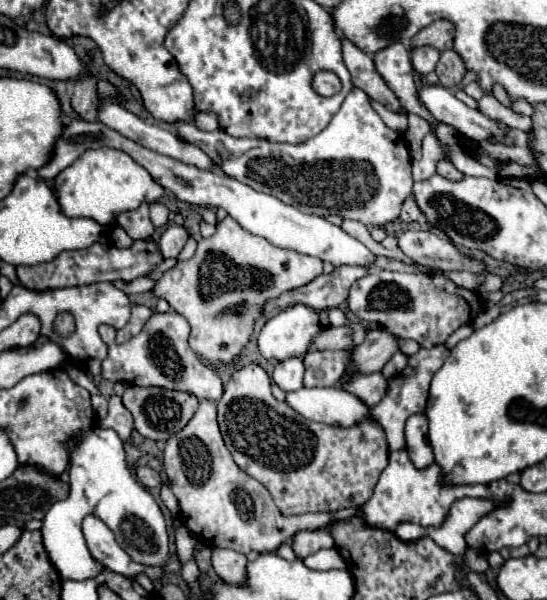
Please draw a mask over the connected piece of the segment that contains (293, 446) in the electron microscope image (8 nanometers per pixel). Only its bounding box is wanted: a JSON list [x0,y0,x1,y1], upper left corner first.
[218,364,388,516]

